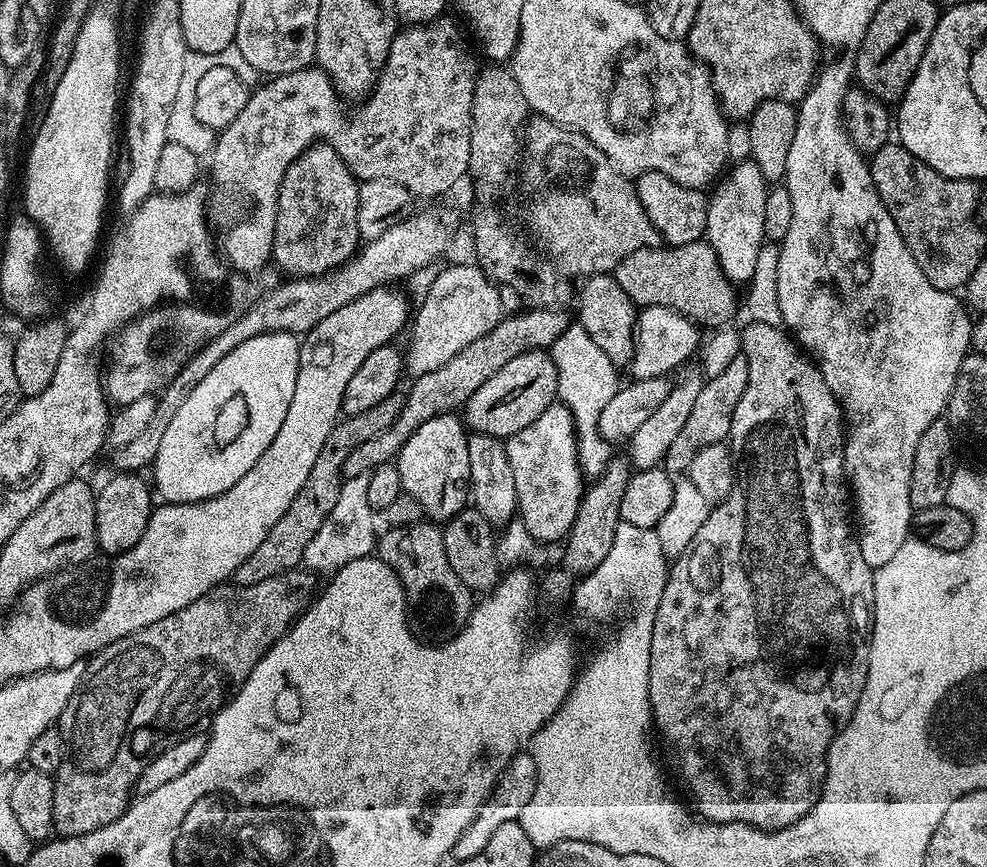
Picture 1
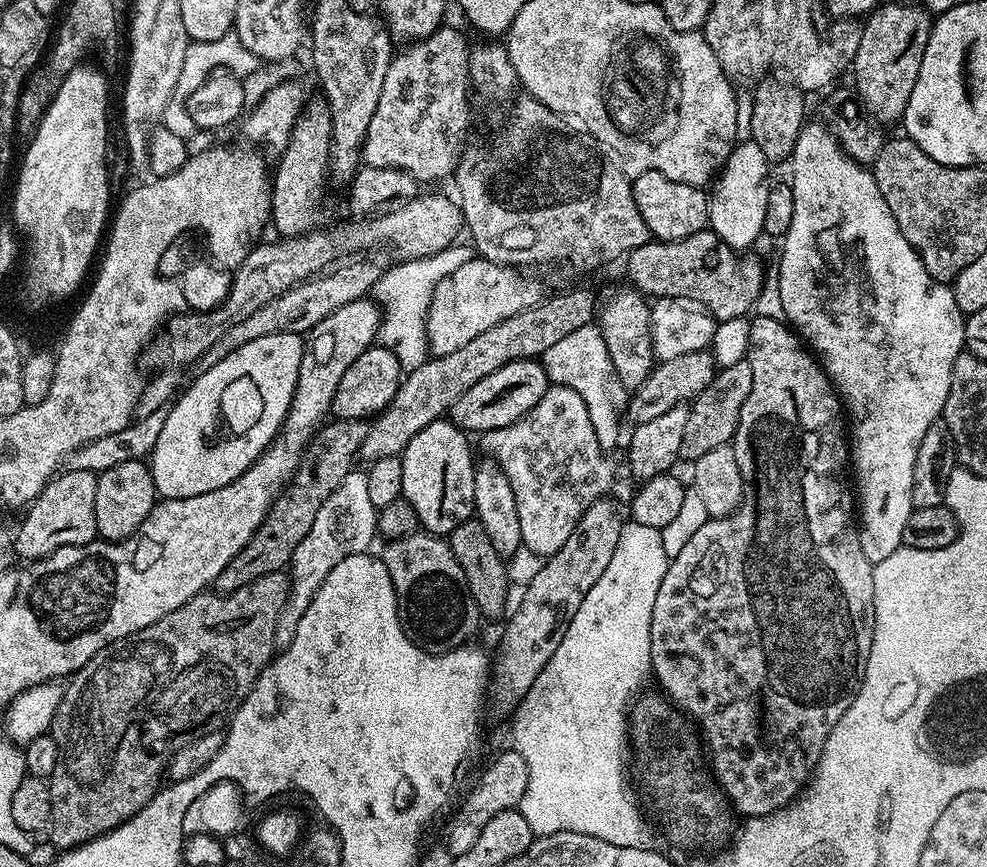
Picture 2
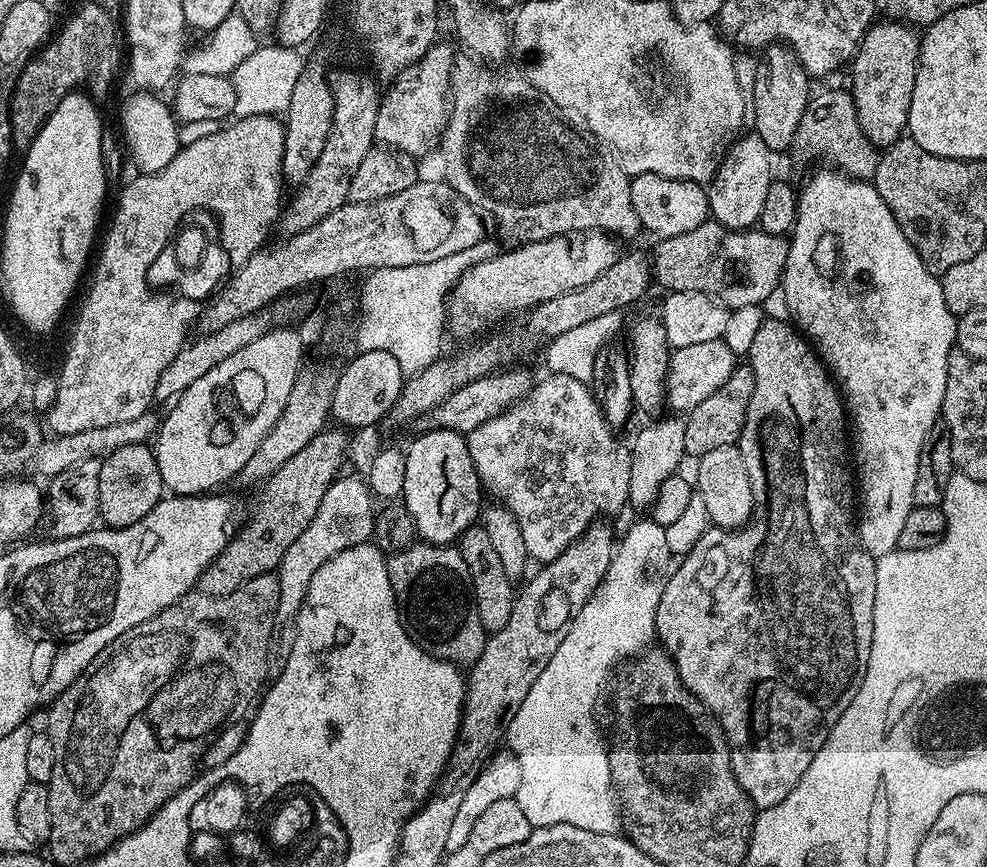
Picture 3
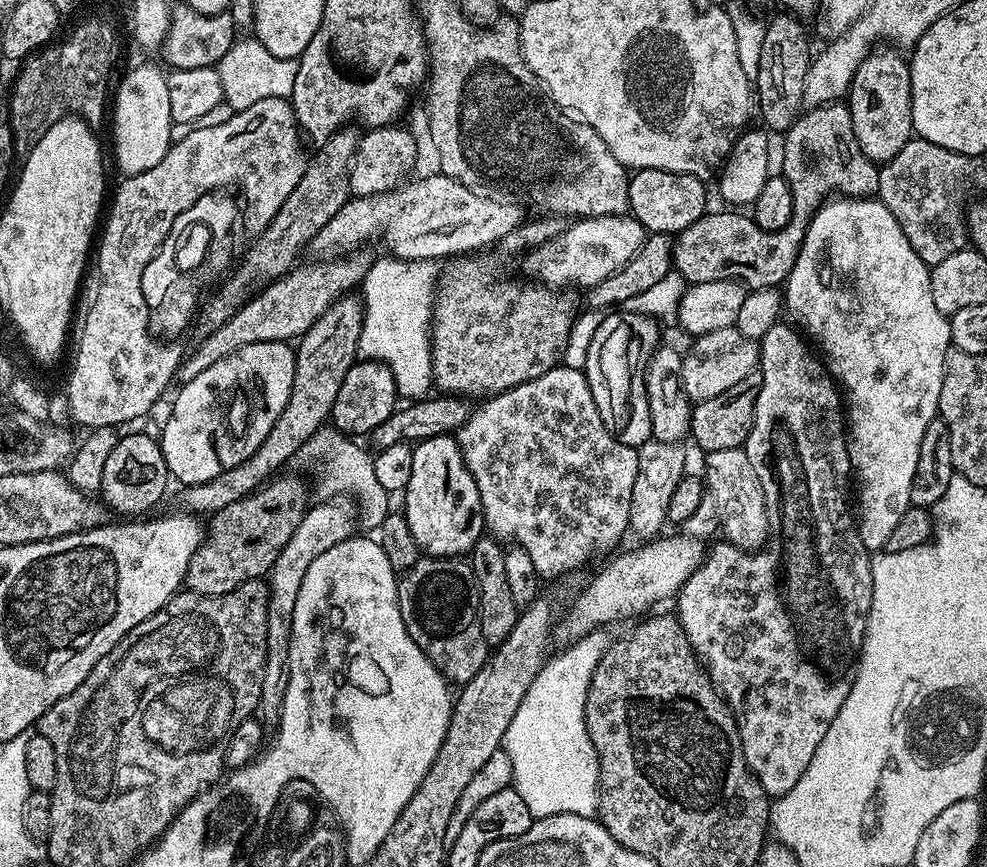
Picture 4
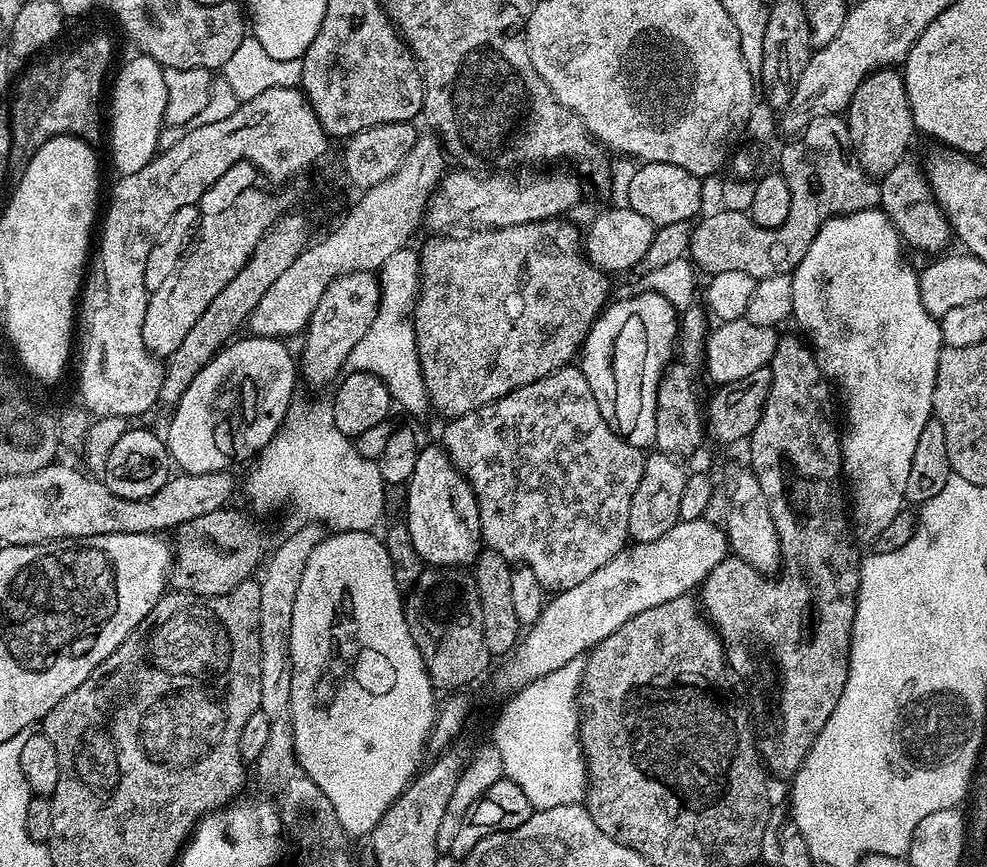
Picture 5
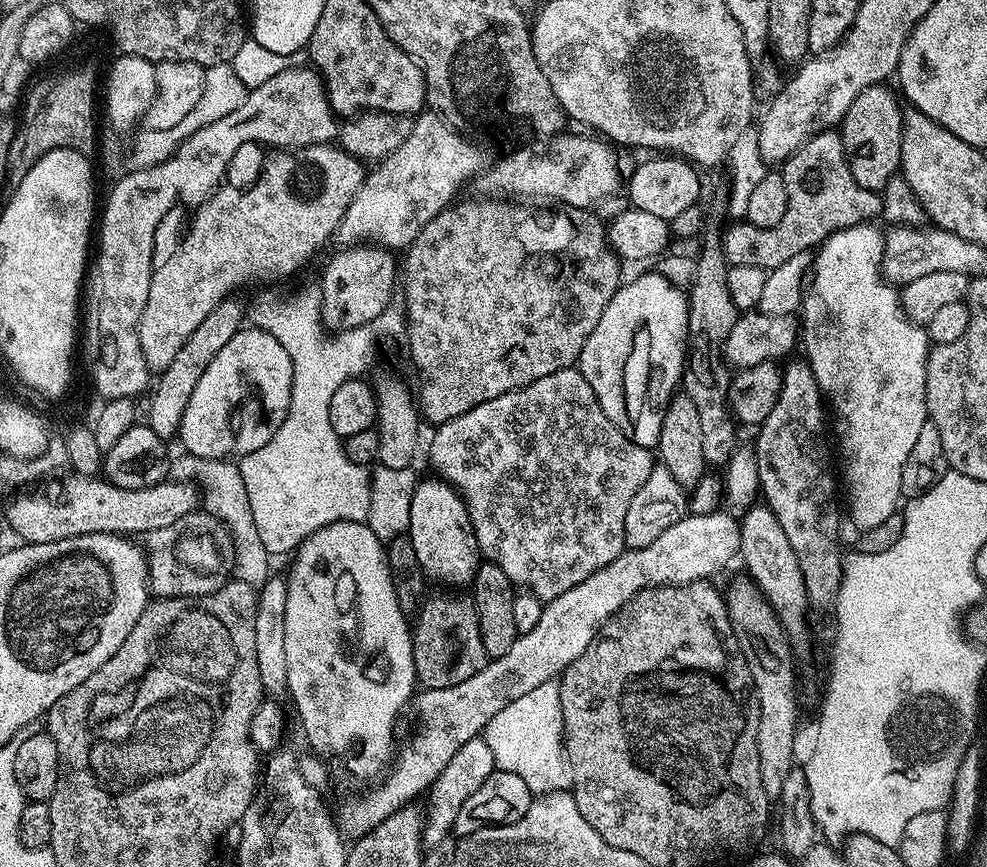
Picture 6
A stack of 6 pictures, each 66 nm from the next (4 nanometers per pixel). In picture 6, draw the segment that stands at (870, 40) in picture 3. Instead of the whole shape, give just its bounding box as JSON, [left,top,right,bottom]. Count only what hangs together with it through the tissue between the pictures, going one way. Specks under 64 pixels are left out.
[838,86,904,193]

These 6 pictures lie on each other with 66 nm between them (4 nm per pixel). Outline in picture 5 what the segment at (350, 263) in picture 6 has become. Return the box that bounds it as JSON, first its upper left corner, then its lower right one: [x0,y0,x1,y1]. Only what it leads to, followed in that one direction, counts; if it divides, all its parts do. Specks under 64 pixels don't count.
[298,272,380,385]

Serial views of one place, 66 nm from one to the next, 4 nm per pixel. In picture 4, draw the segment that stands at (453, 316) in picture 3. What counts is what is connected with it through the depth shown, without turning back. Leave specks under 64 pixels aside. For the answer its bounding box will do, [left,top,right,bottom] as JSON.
[522,214,645,290]

